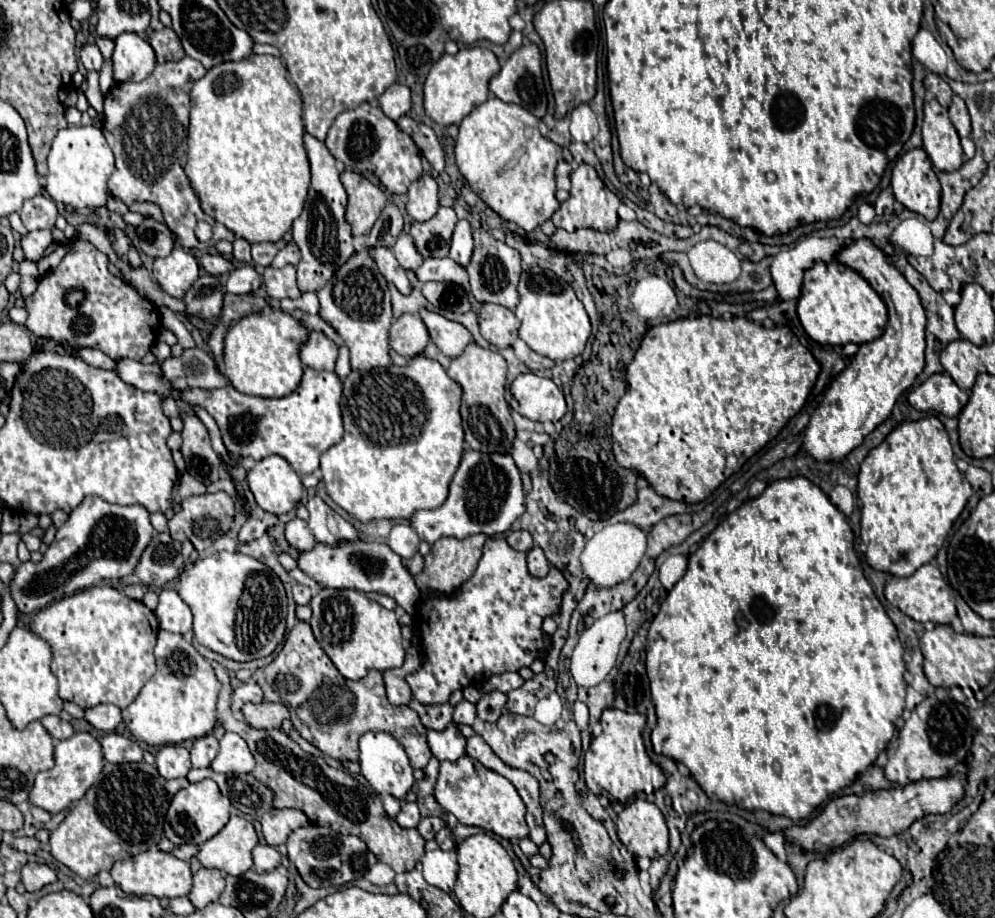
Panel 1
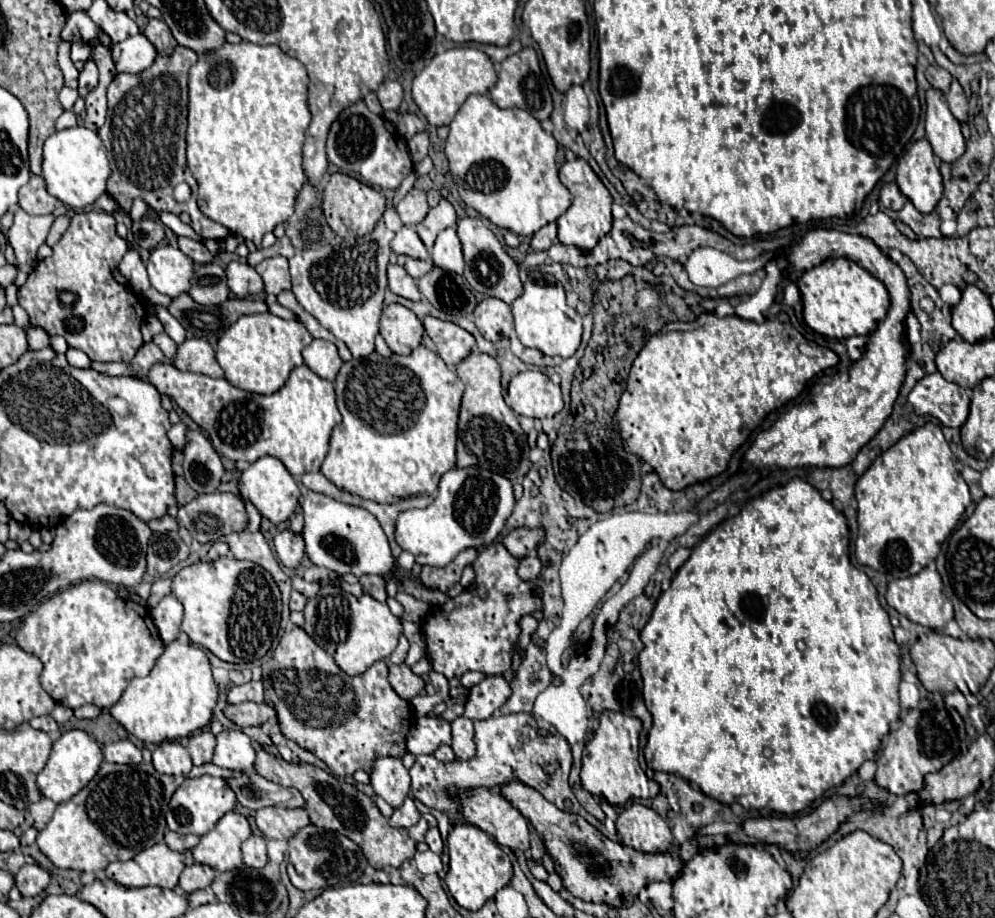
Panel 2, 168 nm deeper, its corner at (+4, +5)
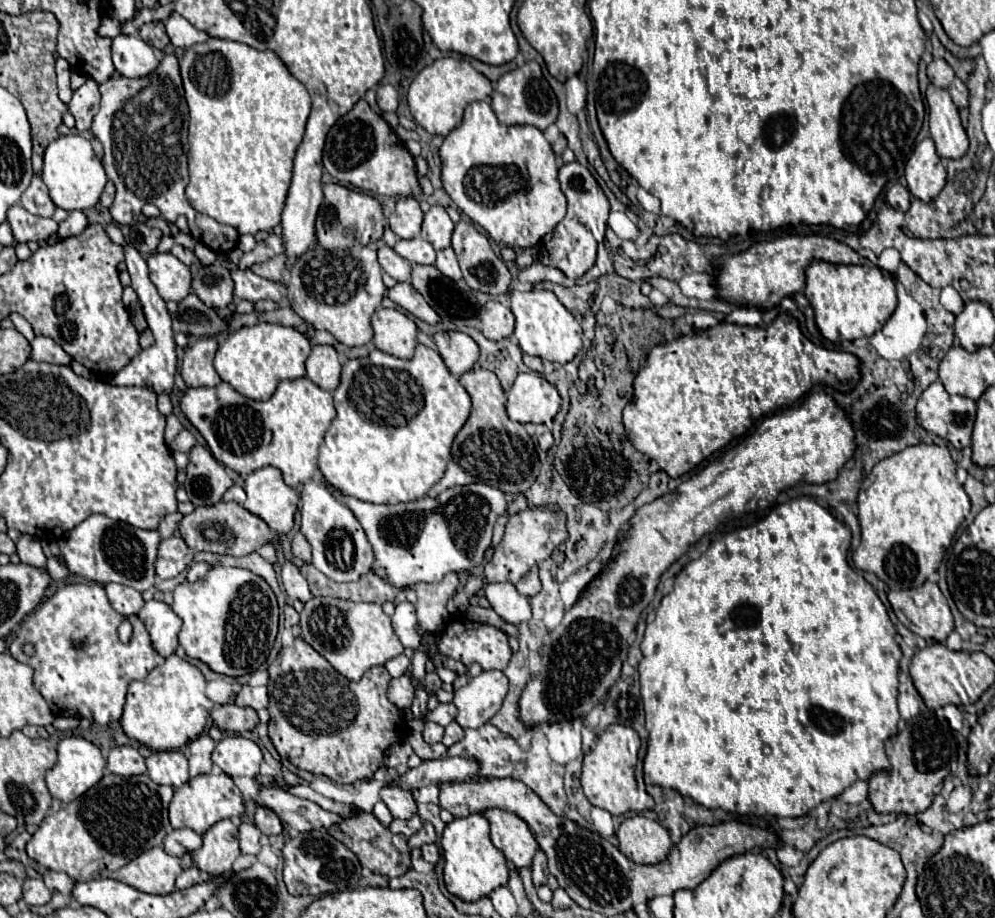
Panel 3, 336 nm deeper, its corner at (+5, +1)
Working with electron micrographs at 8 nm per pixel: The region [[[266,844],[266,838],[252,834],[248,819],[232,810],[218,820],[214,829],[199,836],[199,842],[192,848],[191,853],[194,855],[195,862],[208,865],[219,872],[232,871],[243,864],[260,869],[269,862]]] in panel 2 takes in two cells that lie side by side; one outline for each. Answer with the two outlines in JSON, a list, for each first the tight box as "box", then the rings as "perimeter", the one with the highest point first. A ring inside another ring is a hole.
[{"box":[191,810,252,871],"perimeter":[[[235,810],[228,811],[218,820],[214,829],[199,836],[199,842],[192,848],[191,853],[194,855],[195,862],[208,865],[215,871],[232,871],[243,865],[242,844],[251,836],[252,829],[248,819]]]},{"box":[242,836,268,869],"perimeter":[[[252,836],[242,844],[243,864],[247,867],[260,869],[268,864],[268,853],[266,850],[266,838],[263,836]]]}]

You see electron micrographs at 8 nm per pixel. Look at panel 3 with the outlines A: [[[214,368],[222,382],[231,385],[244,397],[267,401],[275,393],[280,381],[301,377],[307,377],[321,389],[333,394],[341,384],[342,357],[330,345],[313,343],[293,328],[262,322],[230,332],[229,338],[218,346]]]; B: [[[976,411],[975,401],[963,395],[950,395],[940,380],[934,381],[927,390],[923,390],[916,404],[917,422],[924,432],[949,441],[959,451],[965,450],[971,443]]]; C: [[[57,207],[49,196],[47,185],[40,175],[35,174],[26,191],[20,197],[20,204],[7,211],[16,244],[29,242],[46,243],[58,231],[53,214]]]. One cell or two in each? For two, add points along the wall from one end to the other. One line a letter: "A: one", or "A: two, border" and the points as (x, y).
A: two, border (313, 343), (304, 363), (306, 376)
B: one
C: two, border (19, 204), (34, 214), (51, 218)

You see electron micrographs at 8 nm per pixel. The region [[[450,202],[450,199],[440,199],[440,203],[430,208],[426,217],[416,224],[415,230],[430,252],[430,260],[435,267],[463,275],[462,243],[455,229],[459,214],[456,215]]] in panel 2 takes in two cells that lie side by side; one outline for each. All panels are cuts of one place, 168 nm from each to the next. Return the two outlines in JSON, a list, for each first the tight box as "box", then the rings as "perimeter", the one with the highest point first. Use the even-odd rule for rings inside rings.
[{"box":[415,199,459,252],"perimeter":[[[440,199],[440,203],[434,208],[430,208],[426,217],[415,226],[416,233],[418,233],[428,252],[433,249],[434,242],[443,229],[455,227],[457,224],[459,214],[456,215],[450,202],[450,199]]]},{"box":[430,227,465,275],"perimeter":[[[447,227],[438,234],[430,252],[435,267],[463,275],[465,268],[462,243],[455,227]]]}]

